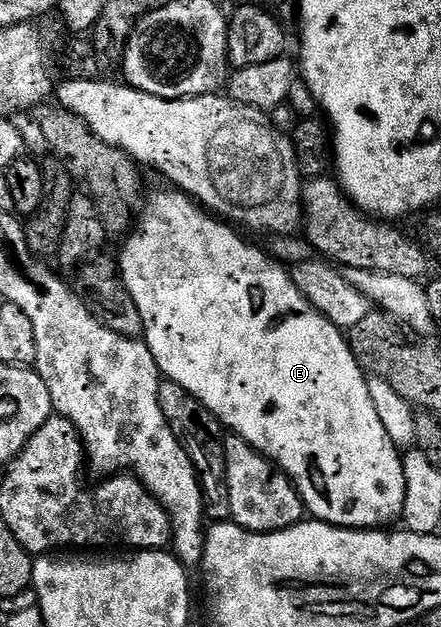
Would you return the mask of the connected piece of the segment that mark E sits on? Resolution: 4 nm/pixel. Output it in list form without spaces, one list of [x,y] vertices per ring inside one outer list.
[[[178,188],[166,189],[157,191],[155,195],[152,193],[146,199],[138,215],[137,225],[122,243],[123,259],[119,262],[120,267],[118,266],[124,285],[136,301],[136,308],[143,321],[145,341],[157,360],[160,375],[181,384],[181,388],[188,390],[204,408],[210,410],[226,429],[228,426],[232,435],[248,442],[252,450],[262,454],[264,458],[270,458],[294,482],[295,489],[303,497],[306,513],[312,519],[327,522],[330,526],[342,526],[344,531],[374,530],[386,527],[386,522],[391,522],[394,518],[398,519],[403,512],[407,488],[401,450],[389,436],[385,424],[381,424],[381,416],[375,407],[372,383],[358,367],[346,333],[328,315],[326,318],[321,311],[315,310],[319,308],[299,291],[284,263],[272,257],[266,249],[263,251],[250,246],[237,231],[230,230],[225,223],[210,218],[191,199],[194,197],[190,193]]]

